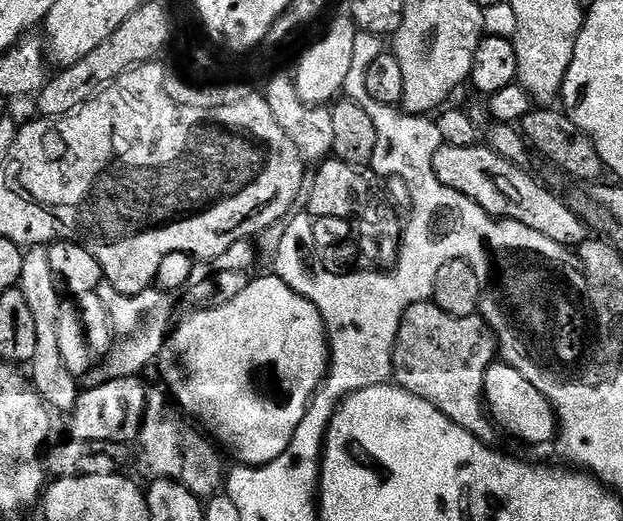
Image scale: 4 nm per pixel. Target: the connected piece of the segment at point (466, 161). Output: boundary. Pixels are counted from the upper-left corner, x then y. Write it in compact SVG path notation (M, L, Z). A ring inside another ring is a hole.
M488 145L476 147L442 146L433 154L435 177L443 185L450 186L458 193L479 205L492 215L494 219L510 219L519 221L519 225L527 225L527 229L535 229L535 233L543 233L543 237L551 237L559 245L576 249L585 242L587 232L585 223L564 203L556 199L541 183L536 183L525 172L524 166L499 157Z

